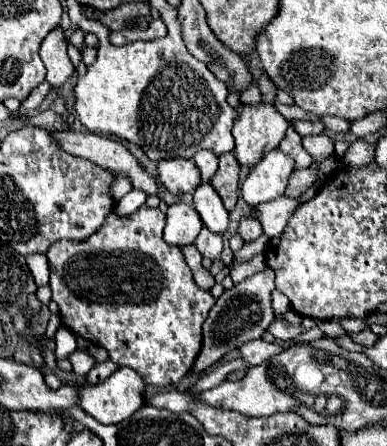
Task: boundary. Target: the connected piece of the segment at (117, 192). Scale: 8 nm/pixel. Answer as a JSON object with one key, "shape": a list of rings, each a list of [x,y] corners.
{"shape":[[[115,177],[115,185],[111,187],[115,201],[119,201],[119,199],[121,199],[123,195],[127,195],[131,189],[133,189],[131,181],[129,181],[129,179],[119,179],[119,177]]]}

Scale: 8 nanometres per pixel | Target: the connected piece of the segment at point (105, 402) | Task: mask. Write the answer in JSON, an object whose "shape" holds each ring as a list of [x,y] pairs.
{"shape":[[[121,367],[101,385],[79,385],[79,405],[99,423],[115,425],[143,407],[145,389],[147,383],[133,369]]]}

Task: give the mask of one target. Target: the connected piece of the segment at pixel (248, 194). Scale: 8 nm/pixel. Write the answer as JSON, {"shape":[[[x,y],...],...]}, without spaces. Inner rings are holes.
{"shape":[[[273,149],[271,153],[267,153],[267,157],[263,157],[259,165],[255,165],[255,169],[249,169],[249,175],[241,185],[241,197],[251,207],[279,199],[285,195],[293,171],[295,163],[291,161],[291,157],[287,157],[279,149]]]}

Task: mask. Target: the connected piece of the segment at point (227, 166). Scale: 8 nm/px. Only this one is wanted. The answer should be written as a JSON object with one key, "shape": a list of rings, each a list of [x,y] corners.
{"shape":[[[225,153],[219,157],[219,169],[211,177],[211,185],[217,191],[217,195],[223,199],[223,205],[227,211],[231,211],[237,203],[239,195],[239,163],[235,161],[233,153]]]}

